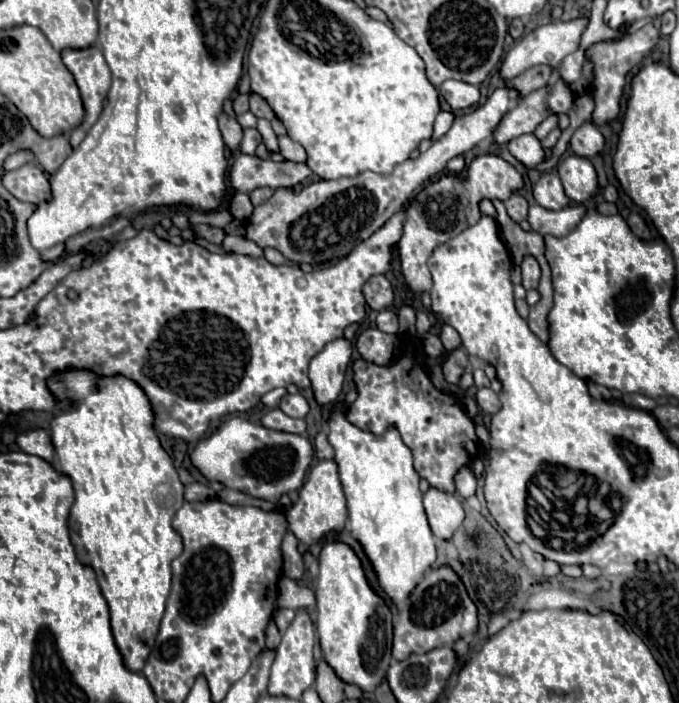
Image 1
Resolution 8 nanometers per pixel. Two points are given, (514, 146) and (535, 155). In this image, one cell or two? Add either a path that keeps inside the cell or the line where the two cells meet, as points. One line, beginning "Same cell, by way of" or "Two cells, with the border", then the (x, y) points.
Same cell, by way of (529, 155)

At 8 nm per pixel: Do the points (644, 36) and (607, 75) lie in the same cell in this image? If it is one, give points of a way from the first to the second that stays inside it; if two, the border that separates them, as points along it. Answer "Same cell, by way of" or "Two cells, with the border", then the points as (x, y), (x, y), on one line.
Same cell, by way of (623, 53)

